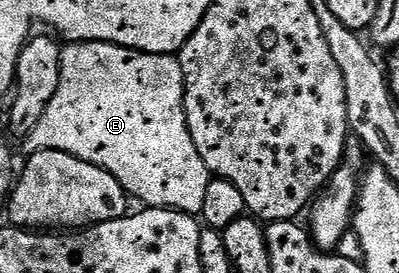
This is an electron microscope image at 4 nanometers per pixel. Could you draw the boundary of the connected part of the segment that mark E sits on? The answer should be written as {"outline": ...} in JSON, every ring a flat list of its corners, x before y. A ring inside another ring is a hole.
{"outline":[[90,40,84,44,68,43,61,54,61,82,57,82,57,94,53,94,53,102,49,102,41,122,37,122,37,126,31,131,30,137,26,141,26,144,28,143,26,151,28,153,44,152,45,150,68,152,93,166,103,168,109,174,113,174,113,178,117,178,117,182,121,182,128,197,135,199,136,196,141,202,140,205,149,208,171,208,175,212,188,214,202,213,205,206,205,186,209,186,213,177,211,171,205,166,201,154,197,154,197,146,193,146,193,134,189,134,187,115,183,105,183,78,183,71,174,55,158,56,96,40]]}

